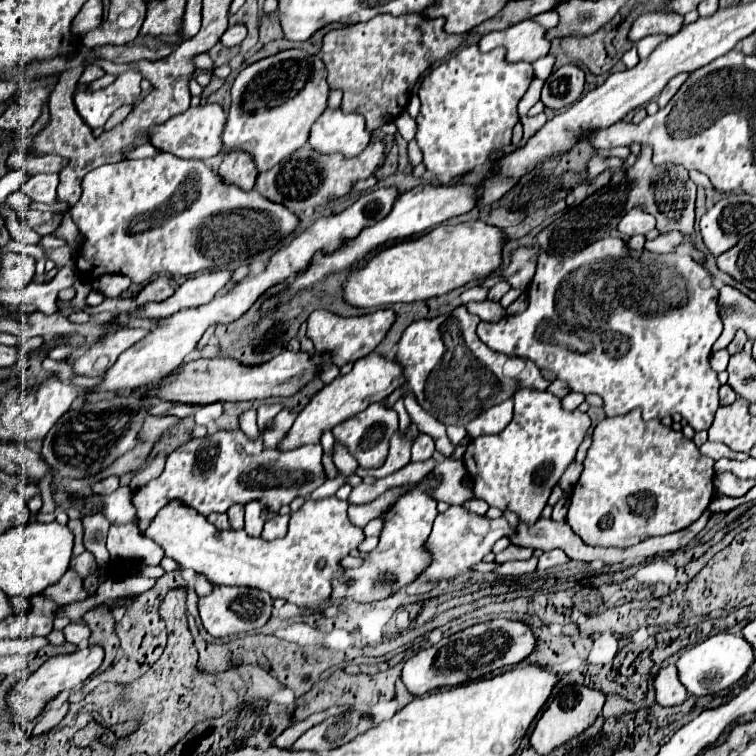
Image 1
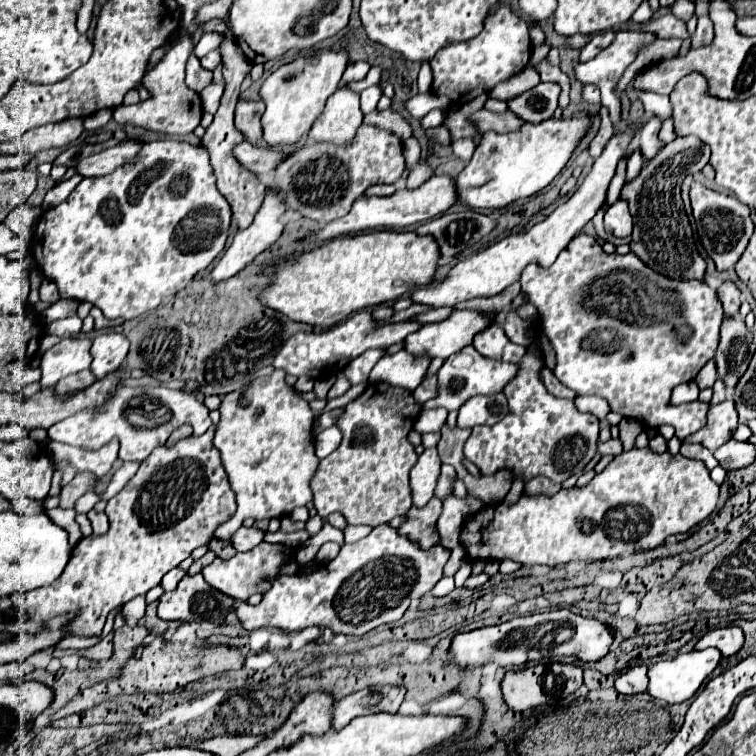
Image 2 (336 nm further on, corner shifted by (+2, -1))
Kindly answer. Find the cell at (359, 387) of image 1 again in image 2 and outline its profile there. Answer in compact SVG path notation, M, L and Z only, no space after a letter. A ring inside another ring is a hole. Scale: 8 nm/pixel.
M454 311L446 321L440 323L426 323L422 325L418 331L410 333L404 339L404 351L414 353L414 357L430 357L430 359L448 359L450 355L458 353L462 347L470 345L474 339L474 333L482 331L484 327L488 327L492 323L494 315L482 315L476 311Z

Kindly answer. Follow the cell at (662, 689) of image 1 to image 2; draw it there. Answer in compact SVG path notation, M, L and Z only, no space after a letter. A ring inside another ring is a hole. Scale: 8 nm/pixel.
M636 665L636 667L630 667L628 671L624 671L614 687L624 693L624 695L632 695L632 693L644 693L646 691L646 673L648 673L648 667L646 665Z

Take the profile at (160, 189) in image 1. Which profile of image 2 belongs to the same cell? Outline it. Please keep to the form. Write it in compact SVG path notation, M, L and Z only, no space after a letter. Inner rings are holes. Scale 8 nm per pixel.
M168 139L150 141L142 147L138 157L134 159L134 165L132 163L122 165L120 169L116 169L114 173L104 175L104 177L82 179L80 185L68 195L68 199L64 203L44 211L44 215L36 227L36 235L34 235L34 259L38 261L42 275L58 285L62 299L90 301L96 307L100 307L108 319L116 319L116 317L134 319L146 311L156 309L164 297L170 297L170 295L182 291L196 273L204 271L218 257L218 253L224 251L224 245L226 245L226 239L230 233L230 225L232 225L232 209L230 209L230 203L226 201L226 197L222 197L222 193L216 187L216 177L214 177L214 171L210 165L210 155L206 153L206 149L202 149L202 145L194 147L184 141L168 141Z

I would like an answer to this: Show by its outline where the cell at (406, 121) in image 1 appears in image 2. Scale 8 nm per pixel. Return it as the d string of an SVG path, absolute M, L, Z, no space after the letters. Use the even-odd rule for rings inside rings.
M430 111L420 123L422 123L422 129L430 129L430 127L436 127L436 125L442 125L444 121L444 111Z

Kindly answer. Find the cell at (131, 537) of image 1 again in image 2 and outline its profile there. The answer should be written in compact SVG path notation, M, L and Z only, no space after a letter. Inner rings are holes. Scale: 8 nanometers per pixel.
M92 509L92 511L88 511L88 517L90 517L90 521L92 521L94 535L102 535L102 533L106 533L106 529L110 529L110 523L108 523L106 513L96 513L96 511Z

